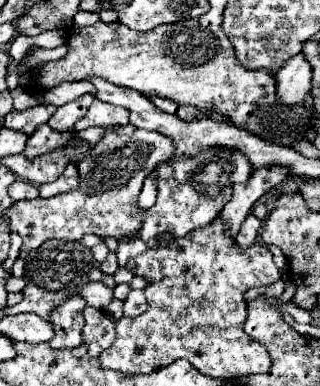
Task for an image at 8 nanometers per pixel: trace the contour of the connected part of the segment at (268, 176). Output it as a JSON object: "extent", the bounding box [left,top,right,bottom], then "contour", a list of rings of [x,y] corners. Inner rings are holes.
{"extent":[222,165,290,237],"contour":[[[266,165],[264,169],[252,169],[252,175],[246,183],[236,183],[232,199],[222,209],[222,219],[230,225],[232,237],[236,237],[240,225],[250,215],[252,205],[272,187],[276,187],[280,181],[286,179],[290,173],[290,167],[286,165]]]}

